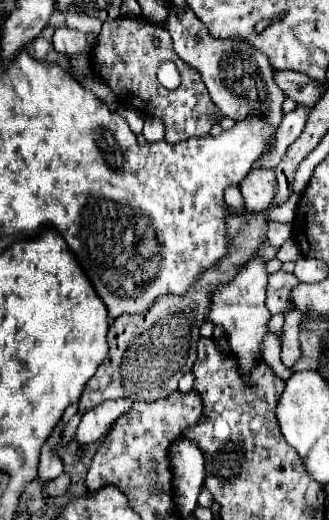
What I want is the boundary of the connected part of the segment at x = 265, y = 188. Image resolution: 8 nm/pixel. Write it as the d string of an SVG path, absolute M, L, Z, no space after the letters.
M251 169L251 173L241 181L241 193L245 199L247 211L255 213L271 207L277 193L277 179L273 171Z

